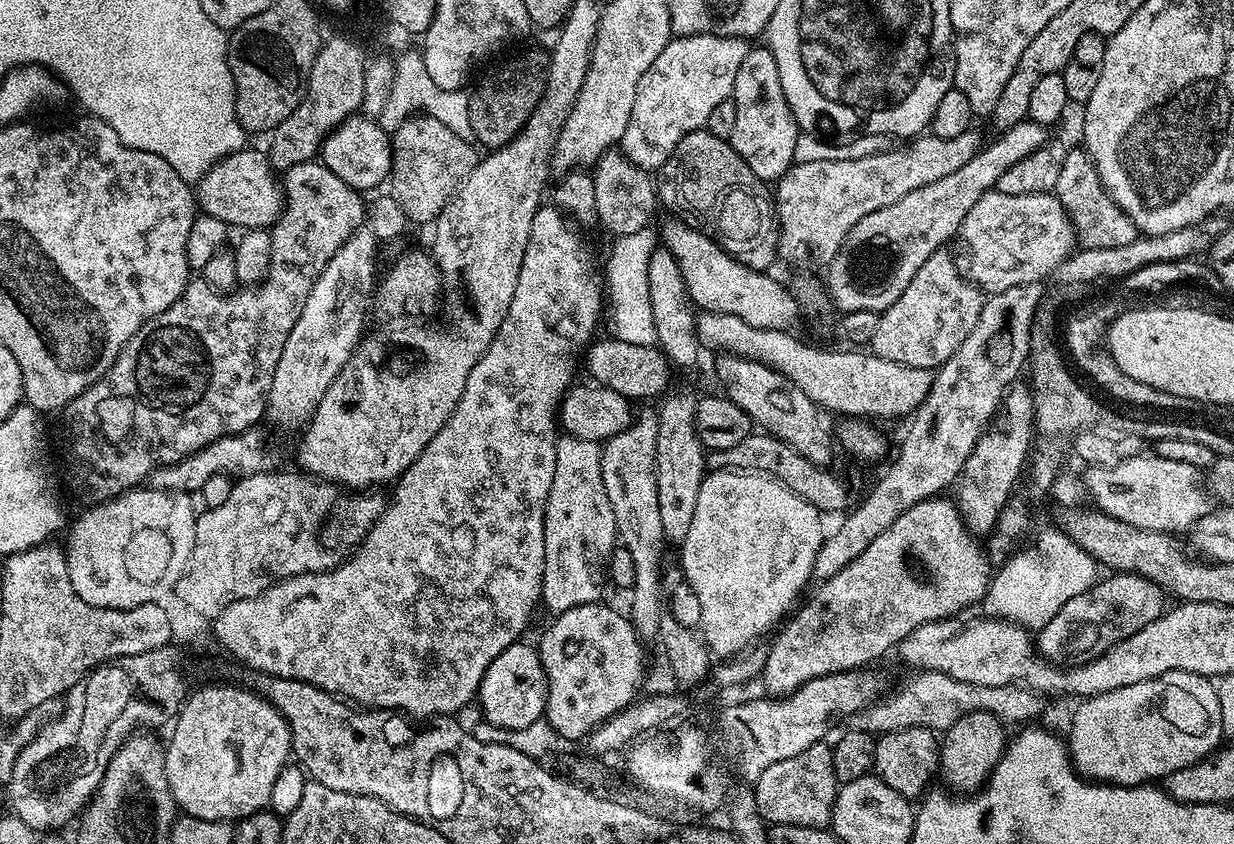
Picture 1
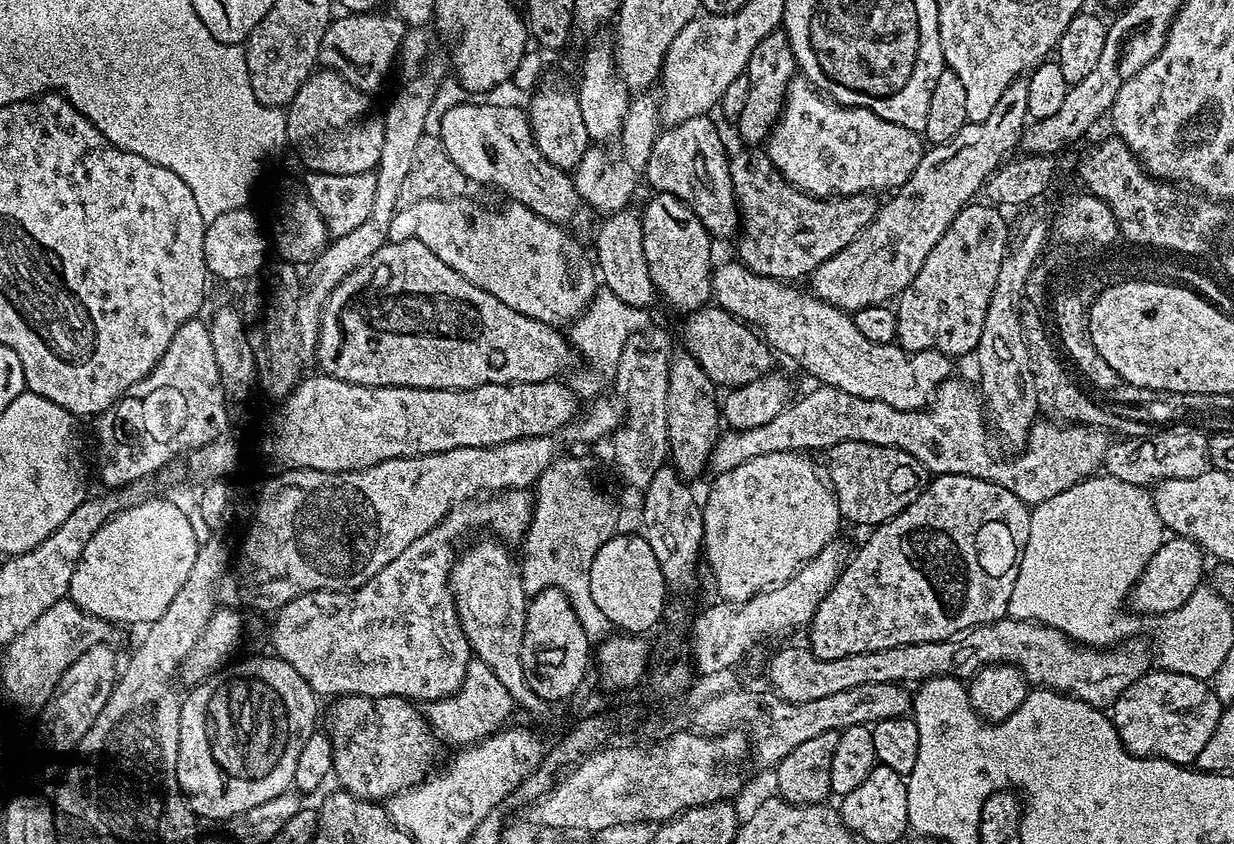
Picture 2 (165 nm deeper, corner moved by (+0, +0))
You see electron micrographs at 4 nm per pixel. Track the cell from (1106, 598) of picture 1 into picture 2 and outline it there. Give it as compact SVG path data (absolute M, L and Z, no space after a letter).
M1184 537L1165 539L1144 568L1139 582L1130 593L1131 609L1142 616L1164 615L1187 602L1203 583L1205 553L1200 545Z

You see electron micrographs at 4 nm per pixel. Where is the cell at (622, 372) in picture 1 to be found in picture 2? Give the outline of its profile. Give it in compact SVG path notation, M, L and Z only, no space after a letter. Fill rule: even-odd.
M407 240L406 242L385 242L358 270L354 270L328 296L320 313L320 337L316 339L314 359L320 363L319 371L325 376L342 378L342 382L350 382L358 386L378 386L379 388L473 388L474 386L486 386L487 384L529 384L530 382L546 382L555 380L561 374L567 373L573 367L572 356L574 349L568 343L568 337L559 327L538 322L510 306L506 302L498 302L494 294L474 286L462 274L450 270L438 254L426 250L422 242ZM328 340L340 340L340 349L337 352L328 352Z

